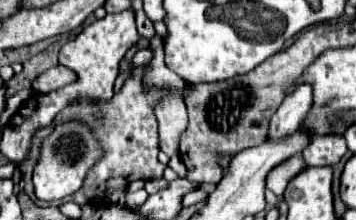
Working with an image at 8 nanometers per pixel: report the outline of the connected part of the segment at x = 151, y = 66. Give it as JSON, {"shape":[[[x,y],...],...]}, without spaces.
{"shape":[[[155,36],[151,40],[151,48],[155,50],[155,56],[153,60],[147,64],[147,74],[145,74],[145,82],[151,86],[151,84],[157,84],[157,86],[171,86],[173,90],[181,90],[185,86],[185,82],[175,74],[171,72],[165,62],[163,62],[163,42],[159,36]]]}

